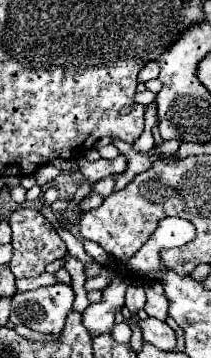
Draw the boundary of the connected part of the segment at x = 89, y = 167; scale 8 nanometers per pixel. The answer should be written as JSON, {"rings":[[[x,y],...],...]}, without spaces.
{"rings":[[[119,155],[117,159],[111,159],[111,161],[109,161],[109,159],[99,159],[99,161],[91,163],[91,161],[87,161],[85,157],[81,157],[81,159],[77,159],[77,165],[79,165],[83,177],[85,177],[85,183],[83,183],[83,185],[79,187],[79,191],[75,193],[75,197],[73,197],[73,201],[71,201],[71,207],[63,213],[63,217],[65,217],[69,223],[75,223],[75,219],[77,219],[77,211],[75,211],[75,209],[77,209],[77,205],[79,205],[79,201],[81,201],[83,197],[89,197],[91,185],[93,185],[95,181],[107,177],[107,175],[123,173],[125,167],[127,167],[127,159],[125,159],[125,155]]]}

